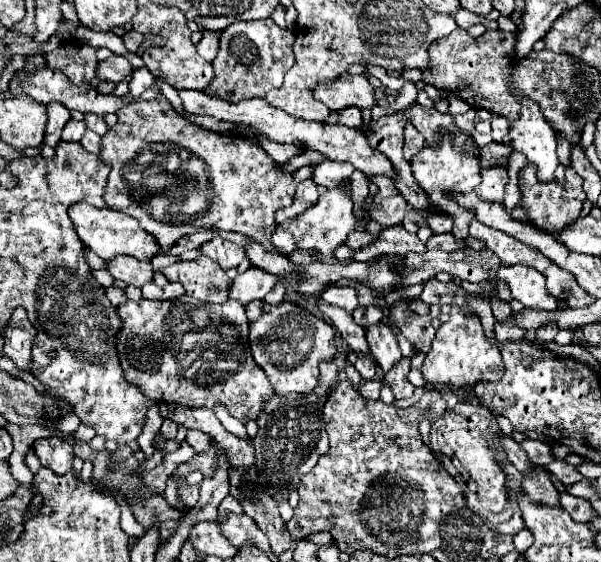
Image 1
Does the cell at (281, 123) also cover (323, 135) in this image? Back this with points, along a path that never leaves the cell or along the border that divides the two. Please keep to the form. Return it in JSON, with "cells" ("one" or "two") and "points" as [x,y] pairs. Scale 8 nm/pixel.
{"cells":"one","points":[[302,132]]}

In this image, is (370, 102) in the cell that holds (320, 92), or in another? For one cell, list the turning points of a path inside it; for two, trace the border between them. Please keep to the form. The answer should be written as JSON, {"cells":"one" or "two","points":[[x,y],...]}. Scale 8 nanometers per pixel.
{"cells":"one","points":[[352,88]]}

